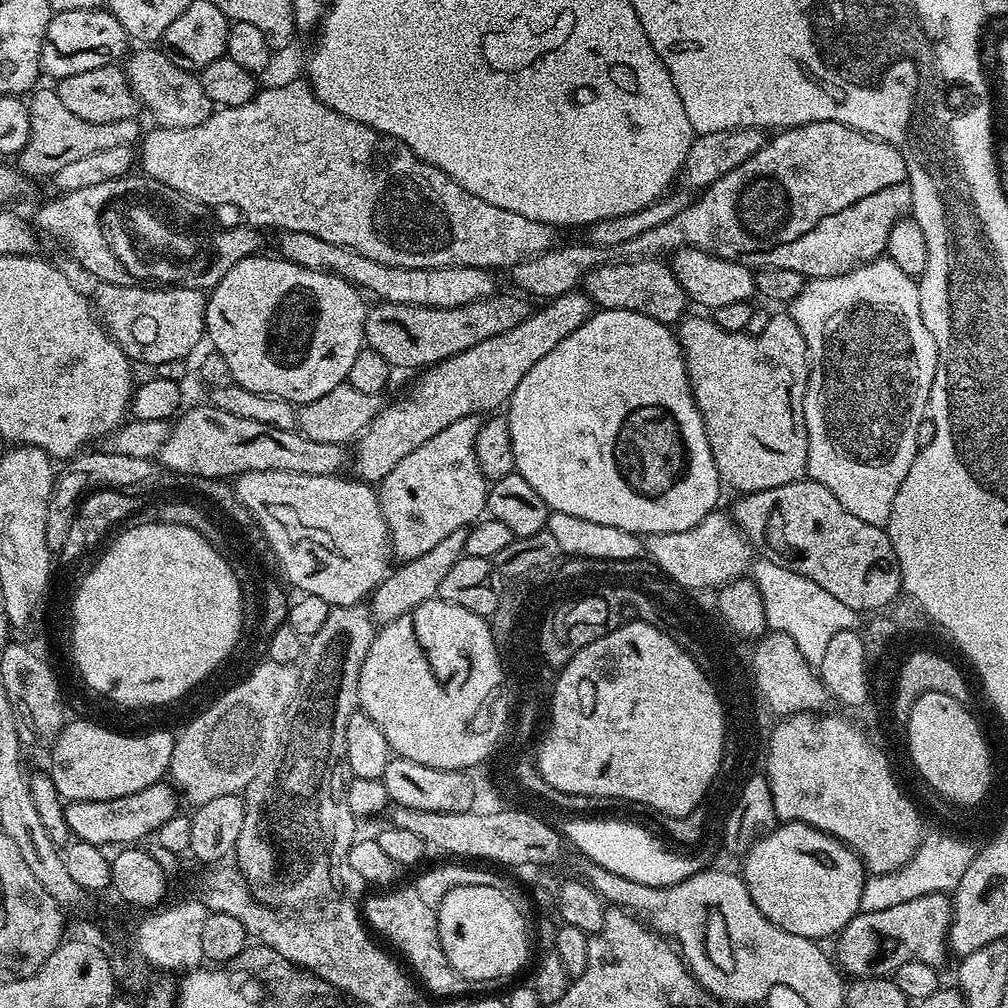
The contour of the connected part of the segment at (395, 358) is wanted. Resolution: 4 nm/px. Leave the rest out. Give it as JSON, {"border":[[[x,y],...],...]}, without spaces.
{"border":[[[497,294],[453,308],[415,308],[409,304],[380,302],[375,305],[377,308],[367,309],[364,318],[364,343],[382,354],[382,358],[386,358],[393,369],[430,368],[462,350],[470,350],[470,346],[478,346],[478,342],[486,342],[486,338],[494,338],[498,334],[506,334],[506,330],[514,330],[514,326],[521,324],[530,314],[527,304],[529,301],[516,296]]]}

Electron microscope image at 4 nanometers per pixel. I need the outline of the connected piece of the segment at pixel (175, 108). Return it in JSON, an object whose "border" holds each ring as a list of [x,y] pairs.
{"border":[[[150,46],[136,53],[133,51],[124,64],[128,84],[137,101],[150,112],[157,127],[166,129],[190,129],[201,125],[212,115],[214,106],[203,89],[199,75],[191,69],[178,67],[166,58],[161,49],[152,50]]]}

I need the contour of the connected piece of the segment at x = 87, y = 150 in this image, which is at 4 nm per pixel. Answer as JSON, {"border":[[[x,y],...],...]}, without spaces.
{"border":[[[37,87],[28,100],[30,110],[30,142],[20,151],[18,167],[25,177],[44,176],[51,178],[62,166],[82,158],[82,154],[95,154],[98,150],[110,150],[110,146],[135,145],[141,139],[142,127],[139,119],[91,124],[86,118],[66,110],[62,98],[58,98],[55,87]]]}

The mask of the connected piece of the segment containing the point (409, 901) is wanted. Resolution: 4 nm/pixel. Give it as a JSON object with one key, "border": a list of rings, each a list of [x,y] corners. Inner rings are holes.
{"border":[[[415,886],[395,888],[377,891],[380,893],[377,896],[370,897],[365,902],[364,908],[362,904],[362,916],[367,927],[403,961],[407,971],[415,977],[418,984],[418,979],[420,979],[421,986],[430,995],[462,995],[467,988],[470,988],[470,984],[462,974],[458,974],[454,970],[454,966],[450,966],[450,962],[446,958],[446,950],[442,950],[442,938],[438,938],[436,909],[426,906],[426,902],[419,897]],[[392,890],[393,892],[388,892]]]}

